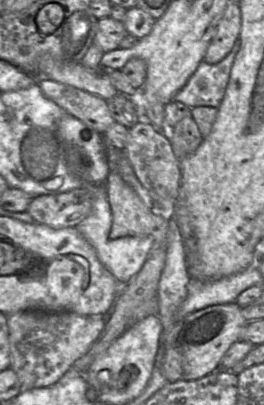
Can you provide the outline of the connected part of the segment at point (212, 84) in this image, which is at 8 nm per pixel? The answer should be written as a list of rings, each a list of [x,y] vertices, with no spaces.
[[[239,37],[229,54],[219,63],[209,64],[203,60],[173,100],[190,108],[197,106],[218,108],[225,95],[231,68],[240,47]]]

